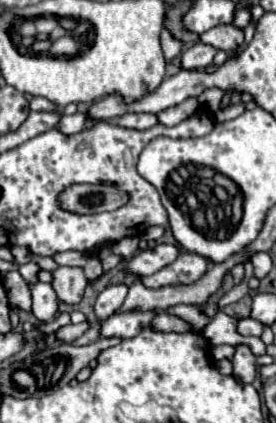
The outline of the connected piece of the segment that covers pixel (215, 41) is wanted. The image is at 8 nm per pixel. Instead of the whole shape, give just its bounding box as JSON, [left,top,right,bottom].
[201,25,245,53]

